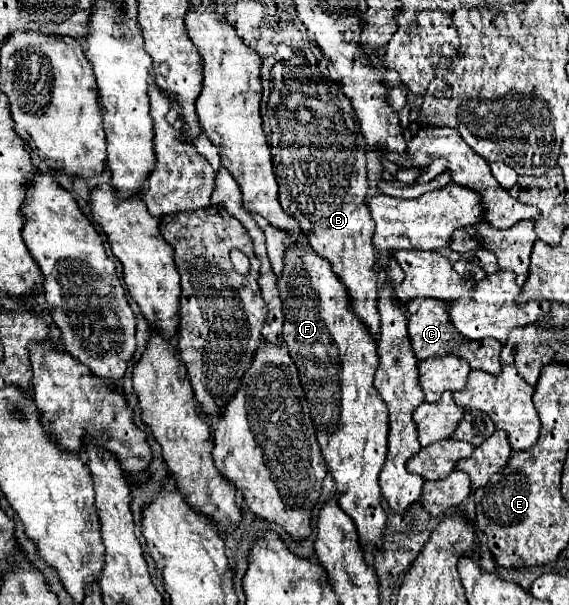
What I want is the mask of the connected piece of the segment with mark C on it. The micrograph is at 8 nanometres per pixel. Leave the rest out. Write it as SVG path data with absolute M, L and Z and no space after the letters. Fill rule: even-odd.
M416 297L407 304L409 308L409 338L413 352L417 360L427 360L431 356L445 356L445 352L451 352L467 362L471 362L471 368L485 370L489 374L499 374L501 372L501 344L495 340L469 340L460 335L449 320L447 303L429 297Z

